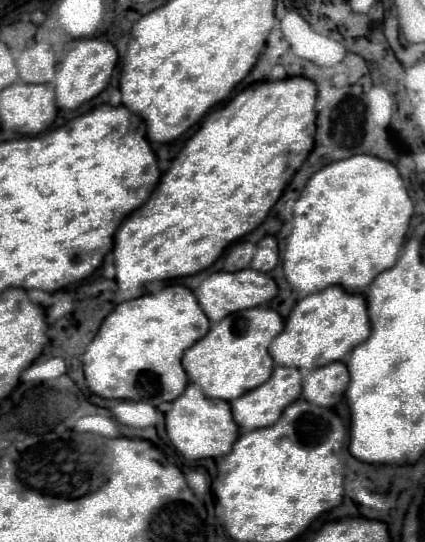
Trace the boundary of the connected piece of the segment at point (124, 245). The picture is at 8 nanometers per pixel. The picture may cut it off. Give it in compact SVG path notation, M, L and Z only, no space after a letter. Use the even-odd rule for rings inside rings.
M293 76L293 78L285 78L285 80L277 80L277 82L255 82L253 86L247 86L245 90L241 90L233 100L229 100L225 106L213 110L211 114L205 116L205 120L201 122L199 130L187 140L187 144L183 146L183 150L177 154L177 158L171 162L169 170L161 176L157 188L153 190L153 194L149 196L149 200L135 210L131 216L125 218L125 222L119 226L119 230L115 232L115 246L113 246L113 260L115 260L115 282L121 290L131 288L131 286L143 286L145 282L153 282L153 280L171 280L171 278L183 278L183 276L191 276L197 274L205 268L209 268L221 254L223 250L239 240L241 236L253 232L269 214L269 210L275 206L275 202L281 198L287 182L291 180L291 176L295 174L295 170L303 164L303 160L307 158L307 154L313 148L313 136L315 136L315 84L307 78L301 76Z

